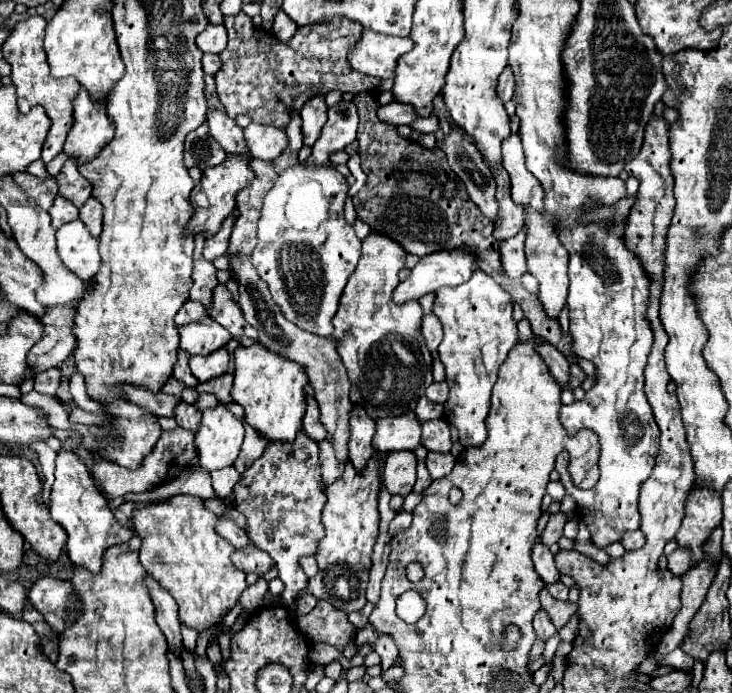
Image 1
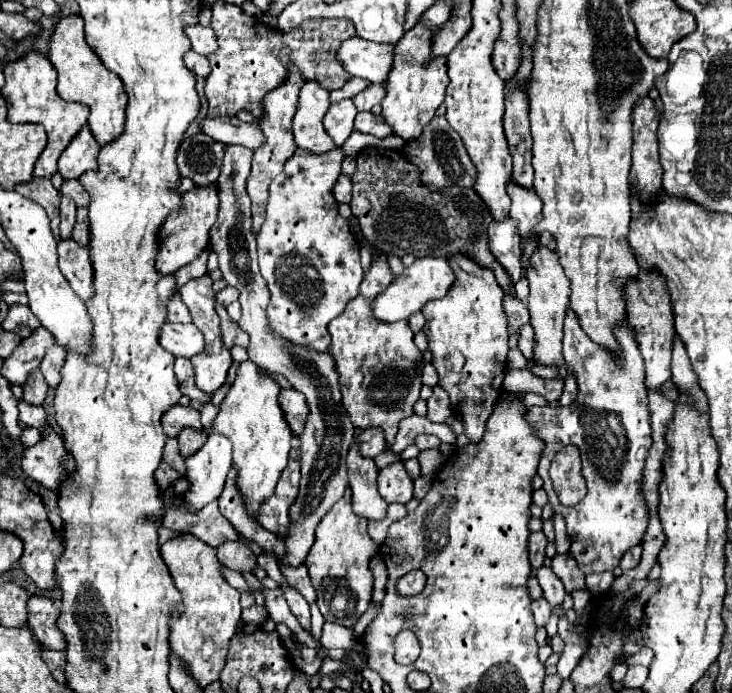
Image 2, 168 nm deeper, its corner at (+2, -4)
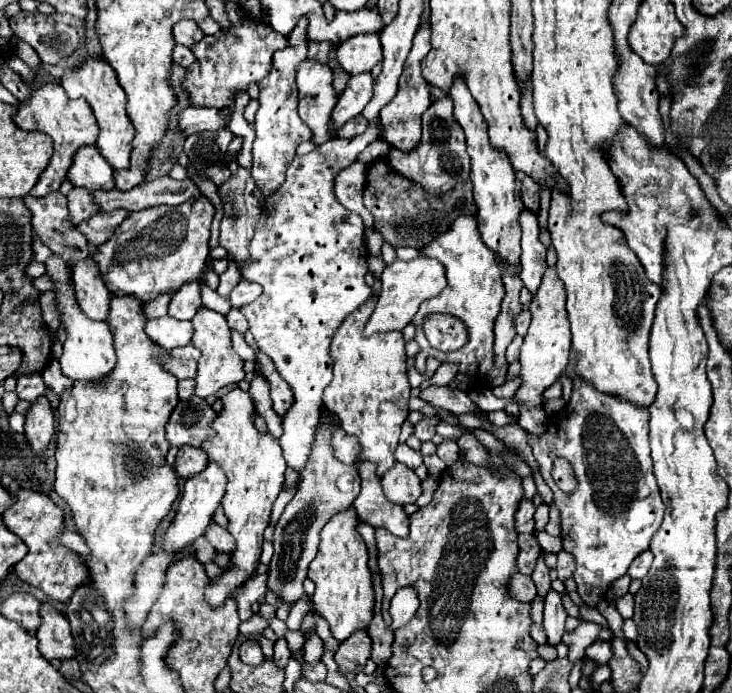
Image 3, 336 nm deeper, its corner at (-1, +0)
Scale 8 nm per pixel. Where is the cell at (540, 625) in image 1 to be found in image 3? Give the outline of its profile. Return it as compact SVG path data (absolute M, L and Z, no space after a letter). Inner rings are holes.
M541 553L541 555L539 555L539 559L537 559L537 565L535 565L533 573L531 573L531 579L533 579L533 583L537 585L537 595L545 597L545 595L547 595L547 591L551 589L549 567L545 565L545 553Z

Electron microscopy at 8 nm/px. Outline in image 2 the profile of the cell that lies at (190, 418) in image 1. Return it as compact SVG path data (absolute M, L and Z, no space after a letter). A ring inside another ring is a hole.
M186 427L186 429L178 435L180 455L182 455L182 457L188 457L188 455L196 453L196 449L200 449L200 445L204 445L204 441L206 441L206 431L204 431L204 429Z

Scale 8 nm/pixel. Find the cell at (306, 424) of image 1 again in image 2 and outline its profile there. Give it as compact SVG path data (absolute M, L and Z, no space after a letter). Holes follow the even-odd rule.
M284 389L284 393L280 395L280 405L284 409L284 415L286 415L286 421L292 429L292 433L300 435L304 431L306 417L310 413L304 395L300 391L294 391L294 389Z

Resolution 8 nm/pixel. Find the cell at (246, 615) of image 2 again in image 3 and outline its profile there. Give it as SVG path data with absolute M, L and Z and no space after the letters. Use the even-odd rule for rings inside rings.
M256 574L248 579L244 585L243 590L239 595L235 595L237 599L237 611L239 611L239 619L241 621L249 621L253 611L251 611L252 604L265 595L267 591L267 574Z

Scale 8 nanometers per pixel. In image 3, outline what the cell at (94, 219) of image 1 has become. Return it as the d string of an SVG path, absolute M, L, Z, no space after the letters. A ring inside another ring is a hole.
M115 209L115 211L99 211L95 217L91 217L91 221L83 221L77 225L77 229L87 237L87 241L91 245L101 245L103 241L107 241L115 229L121 225L123 221L123 211Z

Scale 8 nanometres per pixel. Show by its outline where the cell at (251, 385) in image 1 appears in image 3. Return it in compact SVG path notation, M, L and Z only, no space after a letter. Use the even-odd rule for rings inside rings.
M235 387L227 391L221 397L221 401L225 407L213 423L215 437L203 443L203 451L207 453L207 459L217 463L221 471L227 475L221 507L225 511L225 517L229 519L227 531L235 539L235 549L231 553L229 567L223 569L219 577L211 579L205 589L205 599L211 607L221 607L237 587L241 587L249 577L255 575L259 557L261 557L263 531L271 521L271 507L283 487L283 481L285 481L283 473L287 469L285 459L281 455L281 447L273 439L273 435L271 433L261 435L253 425L255 407L249 393Z

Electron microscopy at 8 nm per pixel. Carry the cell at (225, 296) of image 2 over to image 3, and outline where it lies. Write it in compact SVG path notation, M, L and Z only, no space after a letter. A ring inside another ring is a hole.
M241 279L239 285L231 291L229 299L231 299L233 307L245 307L245 305L253 303L261 293L263 293L263 287L259 283L251 283L251 281Z

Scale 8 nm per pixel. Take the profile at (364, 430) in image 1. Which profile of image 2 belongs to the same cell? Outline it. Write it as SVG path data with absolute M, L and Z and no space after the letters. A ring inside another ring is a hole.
M352 445L348 453L348 481L352 489L352 509L366 519L382 519L388 503L380 497L376 487L378 467L374 459L362 457L360 449Z

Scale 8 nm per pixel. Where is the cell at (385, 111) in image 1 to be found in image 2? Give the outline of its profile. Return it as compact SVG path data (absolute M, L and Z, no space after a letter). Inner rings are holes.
M358 113L356 117L356 125L354 129L362 131L362 133L370 133L376 137L388 137L392 133L392 127L386 125L382 115L374 115L374 113Z

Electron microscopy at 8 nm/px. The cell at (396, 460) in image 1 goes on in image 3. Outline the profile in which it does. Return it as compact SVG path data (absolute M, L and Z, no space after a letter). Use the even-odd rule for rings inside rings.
M397 463L395 467L391 467L383 475L381 487L383 487L385 497L389 501L393 501L395 505L415 503L419 499L419 495L423 493L421 479L415 475L415 471L411 471L409 467L405 467L401 463Z

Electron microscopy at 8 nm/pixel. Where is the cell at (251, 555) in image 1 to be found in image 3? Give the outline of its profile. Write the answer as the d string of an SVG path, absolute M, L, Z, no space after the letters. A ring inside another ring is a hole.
M211 525L207 527L207 533L205 533L207 541L221 553L231 553L231 545L233 545L233 537L227 533L227 529L219 527L219 525Z

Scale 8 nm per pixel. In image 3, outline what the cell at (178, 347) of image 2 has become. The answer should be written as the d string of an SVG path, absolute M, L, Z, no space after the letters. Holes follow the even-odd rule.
M165 315L157 319L149 319L145 323L145 333L155 345L171 351L175 347L183 347L191 343L193 325L189 321L177 321L171 315Z

